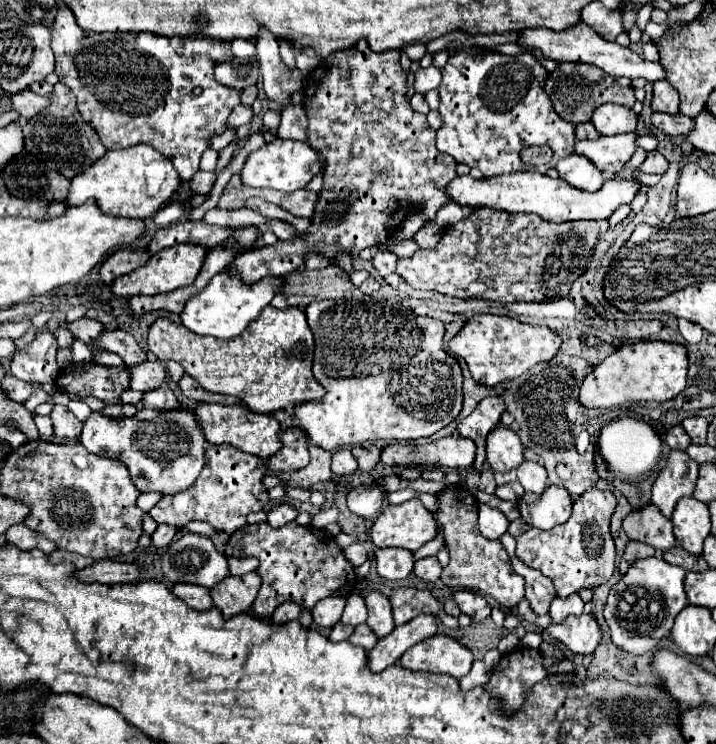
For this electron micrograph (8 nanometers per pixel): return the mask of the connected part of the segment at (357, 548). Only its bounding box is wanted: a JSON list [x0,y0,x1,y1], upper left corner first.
[345,543,369,567]

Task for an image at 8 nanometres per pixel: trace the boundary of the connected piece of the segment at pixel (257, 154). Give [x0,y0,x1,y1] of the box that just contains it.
[241,139,321,191]

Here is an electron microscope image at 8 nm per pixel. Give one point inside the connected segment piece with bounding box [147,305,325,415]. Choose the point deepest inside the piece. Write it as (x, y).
(262, 367)

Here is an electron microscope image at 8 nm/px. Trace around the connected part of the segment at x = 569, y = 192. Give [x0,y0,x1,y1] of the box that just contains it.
[449,169,641,223]

